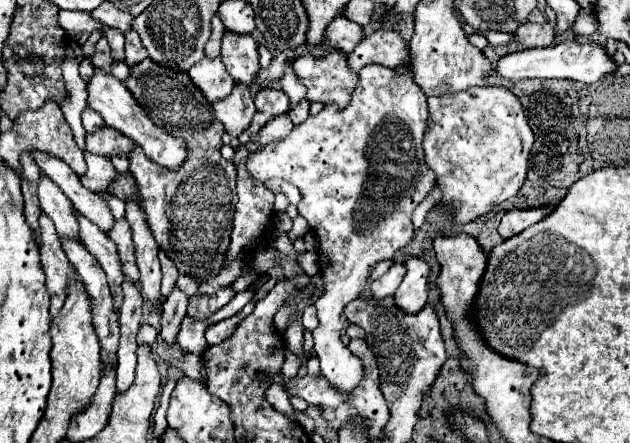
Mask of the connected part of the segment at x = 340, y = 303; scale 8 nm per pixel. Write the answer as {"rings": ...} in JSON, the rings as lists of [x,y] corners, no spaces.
{"rings":[[[370,64],[364,66],[358,76],[360,80],[352,94],[350,106],[344,110],[336,110],[336,106],[324,106],[320,114],[310,116],[304,124],[294,126],[286,138],[270,142],[260,150],[250,152],[246,158],[250,178],[262,184],[270,178],[280,178],[294,184],[302,194],[298,212],[308,220],[312,232],[320,240],[318,266],[326,282],[324,296],[314,302],[320,318],[320,326],[312,332],[314,352],[320,360],[322,376],[328,378],[328,382],[332,382],[336,392],[342,396],[350,396],[364,376],[362,360],[356,358],[340,340],[342,310],[350,300],[360,296],[370,270],[378,262],[392,260],[400,248],[410,244],[414,238],[412,212],[436,184],[436,174],[428,168],[422,148],[430,116],[426,102],[428,96],[414,82],[412,70],[398,74],[392,68]]]}

